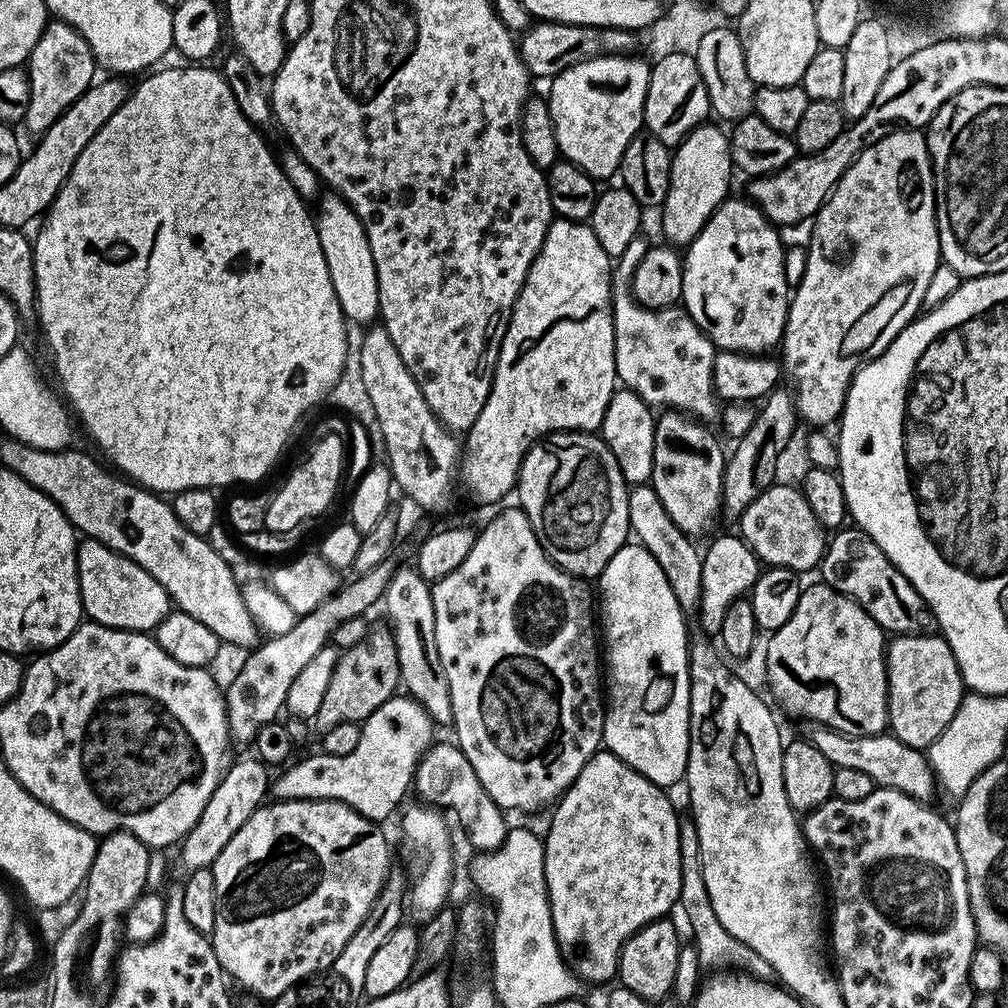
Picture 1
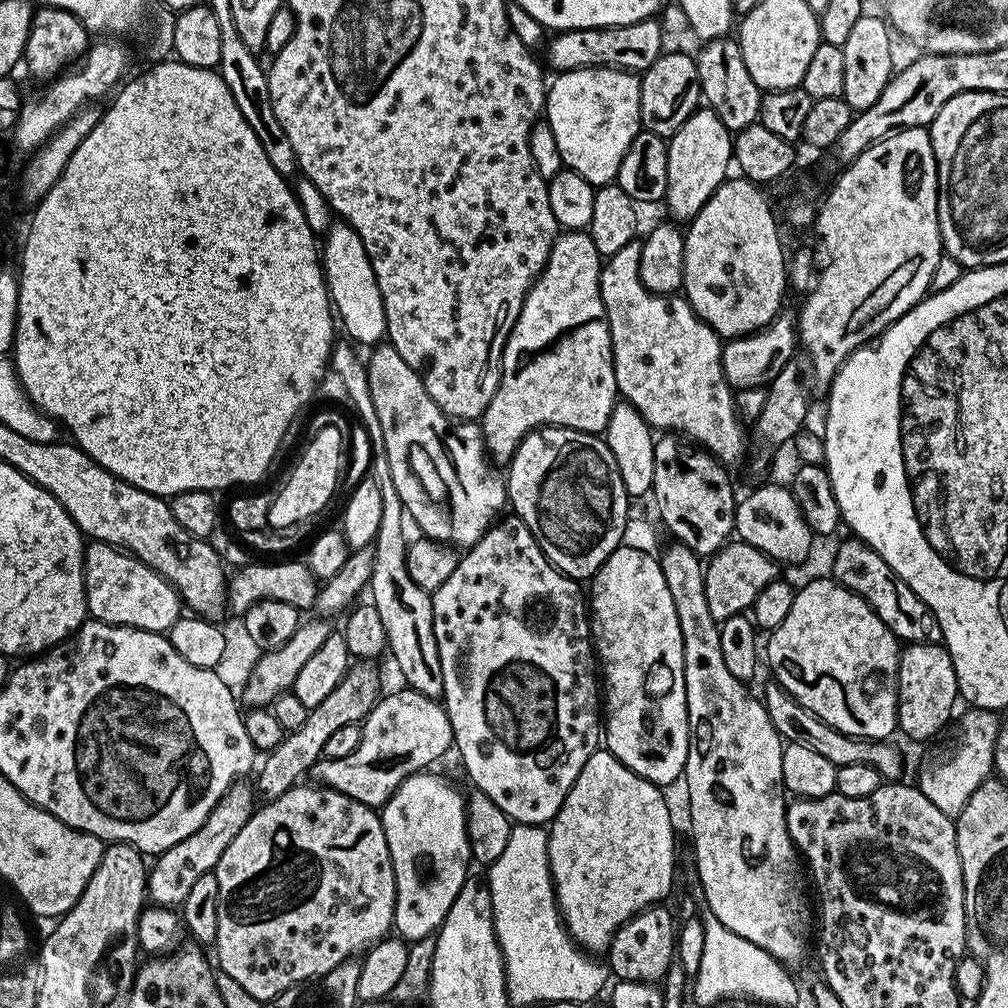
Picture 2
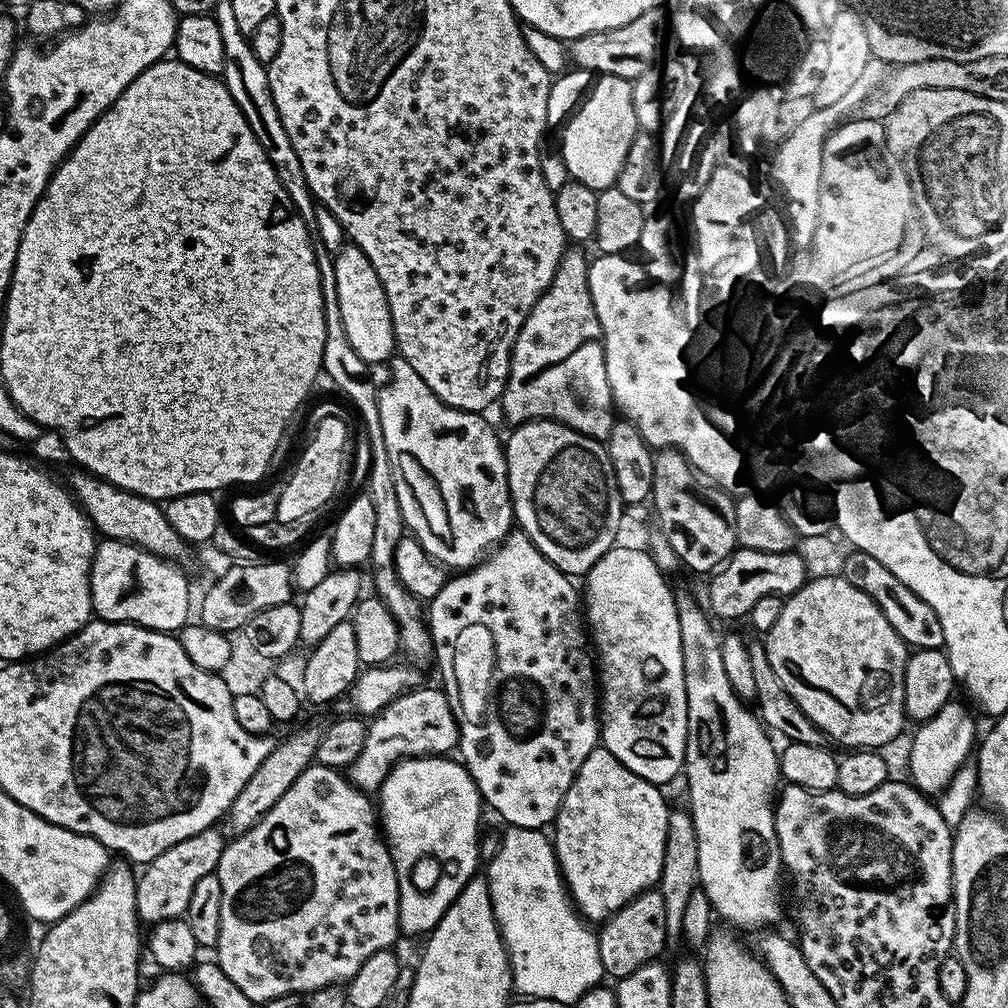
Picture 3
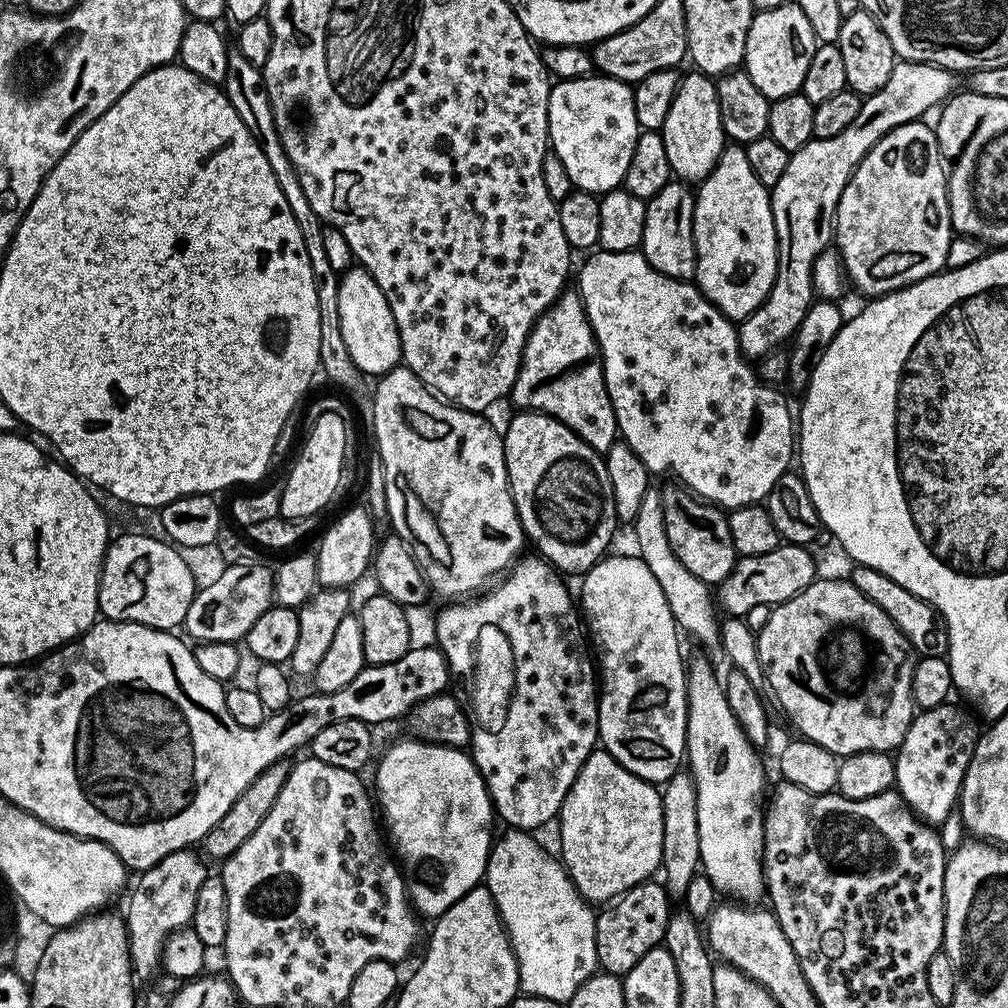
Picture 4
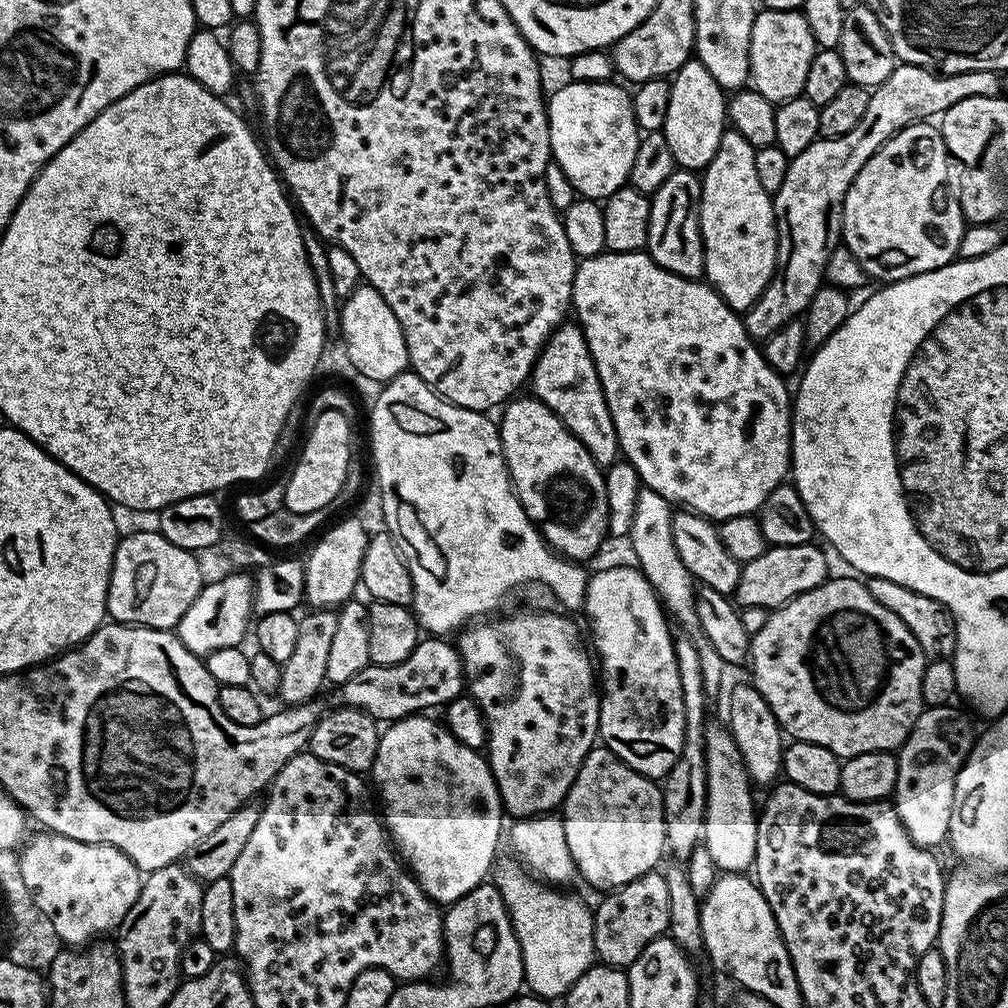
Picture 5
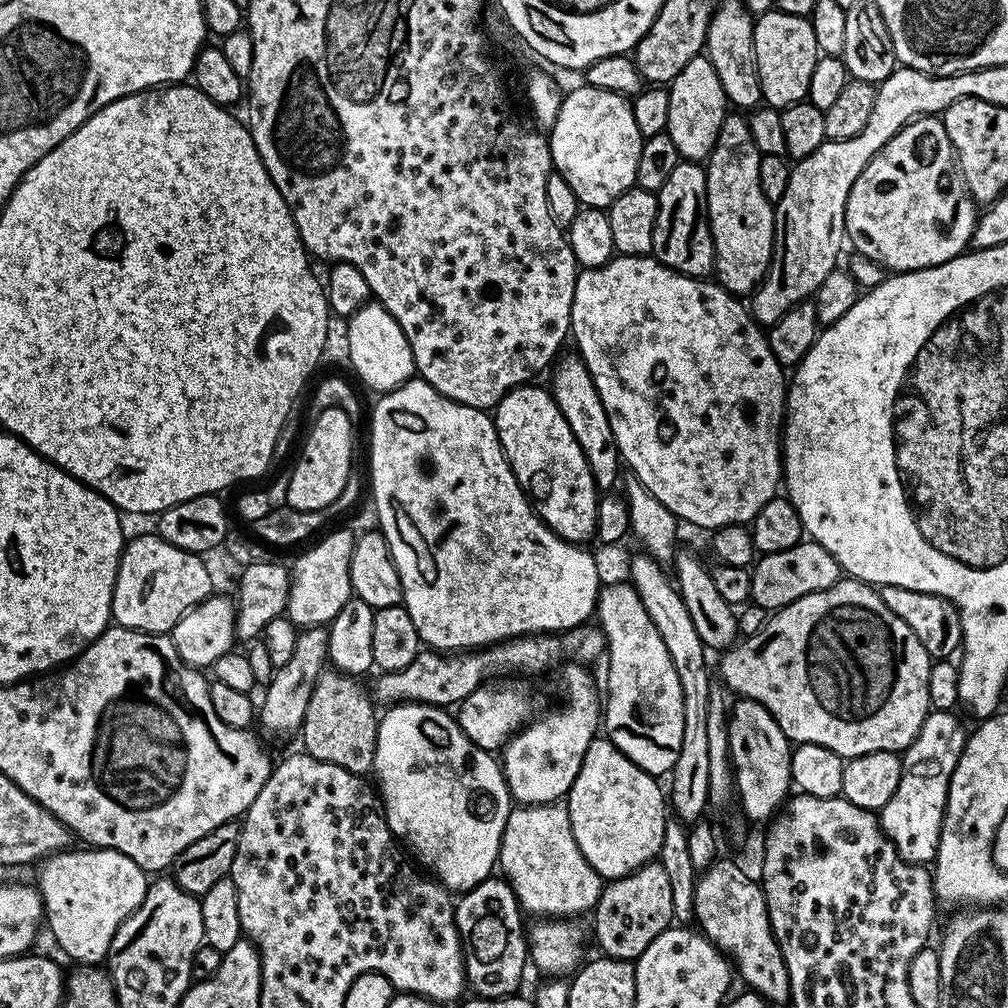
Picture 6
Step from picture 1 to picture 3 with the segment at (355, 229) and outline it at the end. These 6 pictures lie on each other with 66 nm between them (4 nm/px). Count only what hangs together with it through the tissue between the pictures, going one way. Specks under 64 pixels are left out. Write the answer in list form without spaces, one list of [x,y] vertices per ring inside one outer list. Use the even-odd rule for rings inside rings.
[[[351,242],[345,243],[344,247],[335,253],[333,266],[338,309],[341,310],[342,326],[345,327],[346,338],[349,339],[350,346],[369,366],[380,364],[384,359],[387,361],[393,355],[396,339],[386,294],[378,278],[378,270],[370,266],[370,258],[362,254],[359,246]]]

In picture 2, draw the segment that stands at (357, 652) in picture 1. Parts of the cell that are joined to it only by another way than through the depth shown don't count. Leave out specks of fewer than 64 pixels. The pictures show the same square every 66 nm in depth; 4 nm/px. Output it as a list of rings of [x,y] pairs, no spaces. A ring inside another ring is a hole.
[[[356,662],[344,675],[344,680],[330,690],[330,694],[318,706],[314,706],[308,713],[306,723],[301,729],[287,733],[284,741],[263,757],[258,771],[255,773],[254,792],[261,801],[277,800],[282,798],[291,788],[297,787],[309,775],[317,760],[324,756],[326,741],[342,726],[360,724],[368,711],[376,705],[382,695],[380,676],[376,673],[377,665],[372,662]]]

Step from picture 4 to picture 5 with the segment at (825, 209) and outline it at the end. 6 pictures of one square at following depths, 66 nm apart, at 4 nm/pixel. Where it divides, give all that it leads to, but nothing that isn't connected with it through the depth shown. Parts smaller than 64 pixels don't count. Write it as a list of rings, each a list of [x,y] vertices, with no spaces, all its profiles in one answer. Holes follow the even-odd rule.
[[[897,63],[896,69],[878,87],[871,89],[872,97],[866,105],[866,114],[858,121],[858,126],[850,130],[850,134],[842,134],[838,138],[825,140],[817,138],[802,154],[791,157],[788,161],[786,178],[780,189],[774,193],[776,210],[776,269],[766,290],[754,302],[754,306],[743,313],[742,319],[746,330],[757,342],[768,341],[771,336],[784,325],[795,321],[797,317],[808,311],[810,298],[825,283],[827,263],[831,254],[842,240],[842,217],[844,214],[844,199],[862,166],[874,155],[884,143],[906,126],[919,124],[929,118],[936,118],[950,106],[975,96],[1001,95],[1001,77],[994,72],[963,72],[953,76],[937,74],[930,68],[919,68],[916,64]]]

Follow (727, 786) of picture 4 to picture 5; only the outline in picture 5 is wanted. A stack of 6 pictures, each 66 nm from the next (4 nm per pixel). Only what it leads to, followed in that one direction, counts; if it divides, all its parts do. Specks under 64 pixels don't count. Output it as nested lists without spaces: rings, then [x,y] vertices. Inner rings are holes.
[[[709,723],[704,729],[704,757],[708,775],[708,797],[704,819],[703,844],[710,850],[721,873],[747,873],[756,858],[758,804],[752,801],[754,785],[740,757],[738,746],[727,727]]]

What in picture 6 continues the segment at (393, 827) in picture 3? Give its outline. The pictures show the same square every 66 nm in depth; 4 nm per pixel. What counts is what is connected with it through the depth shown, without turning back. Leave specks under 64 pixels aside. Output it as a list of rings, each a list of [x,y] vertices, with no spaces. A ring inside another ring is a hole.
[[[394,704],[385,712],[388,713],[379,717],[376,726],[376,753],[372,766],[384,817],[388,819],[392,835],[397,841],[405,840],[429,868],[427,871],[449,892],[469,892],[493,875],[503,828],[514,807],[501,761],[493,753],[474,746],[451,711],[435,708],[433,704]]]

